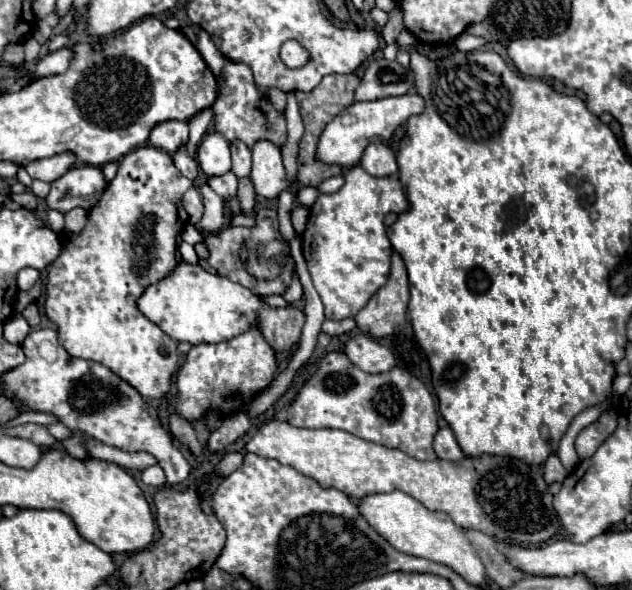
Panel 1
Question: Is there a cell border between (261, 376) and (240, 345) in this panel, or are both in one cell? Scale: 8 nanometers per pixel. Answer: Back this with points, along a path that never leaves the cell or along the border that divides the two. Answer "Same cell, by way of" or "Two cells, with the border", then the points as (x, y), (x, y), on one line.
Same cell, by way of (267, 374)

